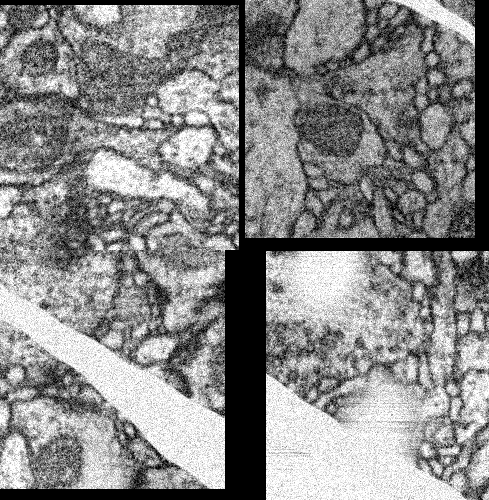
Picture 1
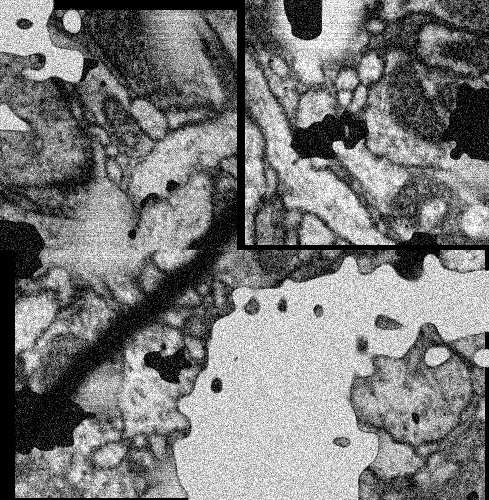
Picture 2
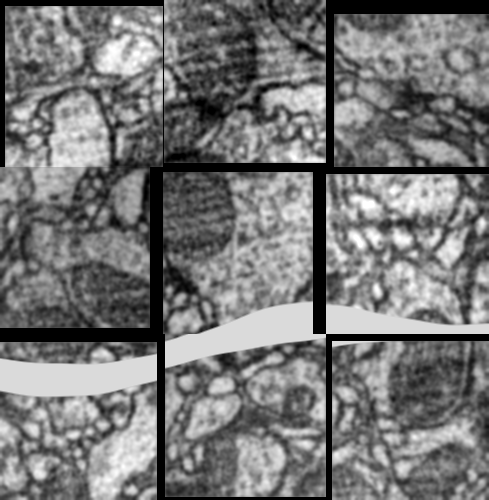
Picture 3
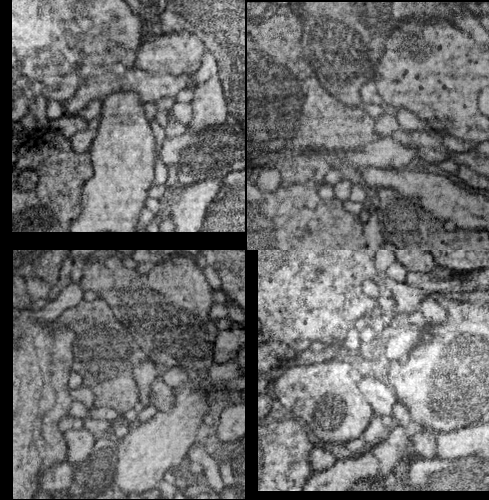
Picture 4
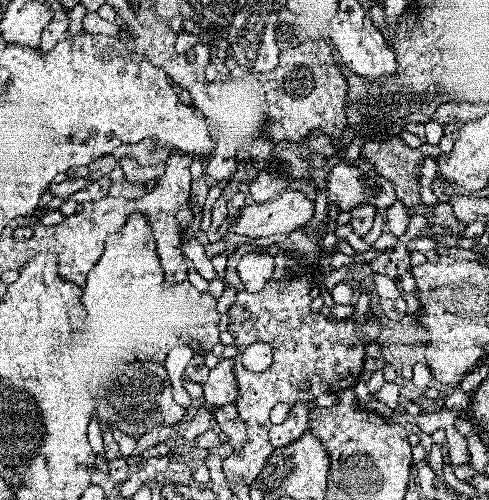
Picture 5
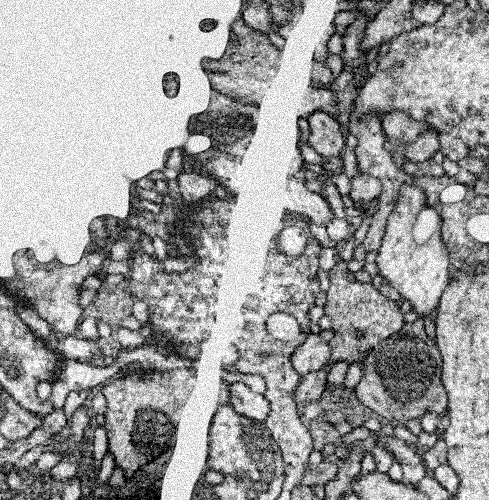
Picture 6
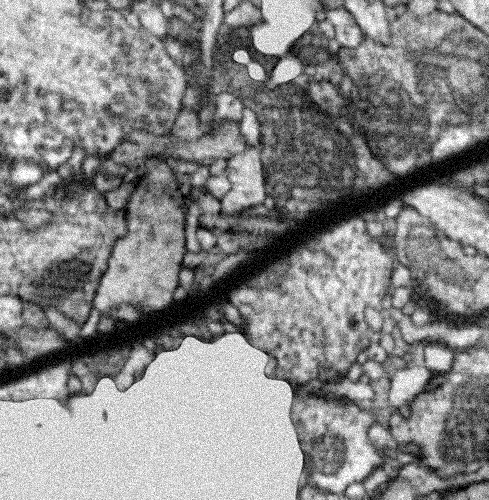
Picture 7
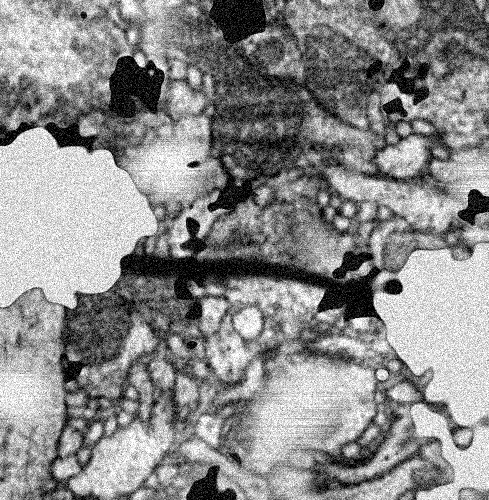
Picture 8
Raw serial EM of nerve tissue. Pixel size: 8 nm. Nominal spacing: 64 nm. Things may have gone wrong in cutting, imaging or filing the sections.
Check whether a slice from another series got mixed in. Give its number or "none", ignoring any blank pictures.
2

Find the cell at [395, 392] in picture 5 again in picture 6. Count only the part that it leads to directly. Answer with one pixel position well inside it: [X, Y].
[148, 358]

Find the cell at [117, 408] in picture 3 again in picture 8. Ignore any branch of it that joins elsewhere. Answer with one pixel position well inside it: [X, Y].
[163, 376]

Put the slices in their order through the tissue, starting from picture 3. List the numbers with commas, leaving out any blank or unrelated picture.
3, 4, 7, 8, 1, 6, 5

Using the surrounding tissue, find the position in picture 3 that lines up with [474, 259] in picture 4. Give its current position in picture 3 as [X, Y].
[429, 210]

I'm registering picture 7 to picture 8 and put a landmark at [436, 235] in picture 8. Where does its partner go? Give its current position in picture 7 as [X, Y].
[459, 240]

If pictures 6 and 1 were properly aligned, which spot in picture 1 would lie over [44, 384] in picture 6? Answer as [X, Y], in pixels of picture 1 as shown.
[200, 381]

